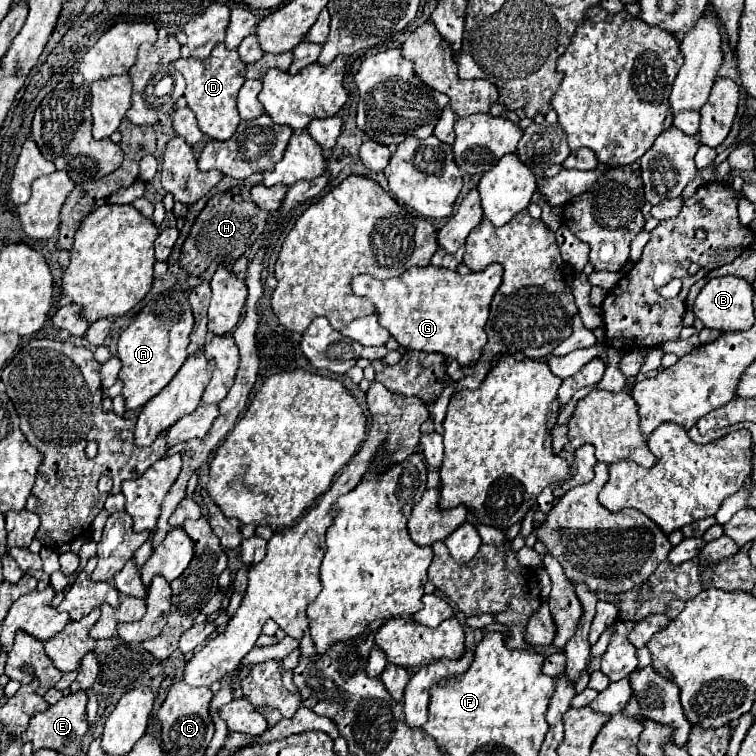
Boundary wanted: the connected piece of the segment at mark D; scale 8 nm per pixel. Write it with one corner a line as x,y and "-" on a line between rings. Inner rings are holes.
224,43
216,45
210,53
208,59
178,59
172,63
174,69
178,69
184,79
186,79
186,91
184,97
188,101
188,107
194,111
200,129
216,139
216,141
226,141
234,135
238,123
240,123
240,115
236,109
236,97
238,91
244,83
244,77
240,73
240,69
232,63
230,59
230,51
224,47

